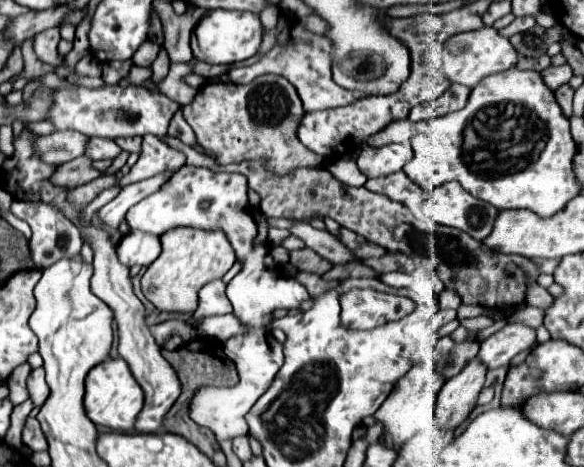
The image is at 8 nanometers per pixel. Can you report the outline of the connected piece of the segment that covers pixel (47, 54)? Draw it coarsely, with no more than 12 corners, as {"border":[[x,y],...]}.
{"border":[[42,31],[34,37],[34,51],[40,61],[60,66],[60,31]]}

